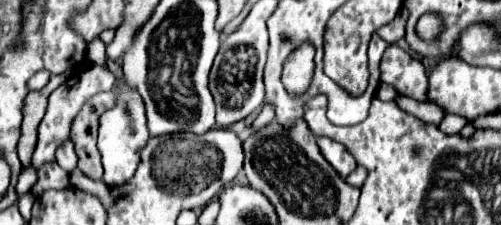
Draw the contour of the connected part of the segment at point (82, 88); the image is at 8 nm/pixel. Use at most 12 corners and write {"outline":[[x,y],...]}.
{"outline":[[92,64],[50,94],[32,166],[54,160],[82,104],[116,82]]}

